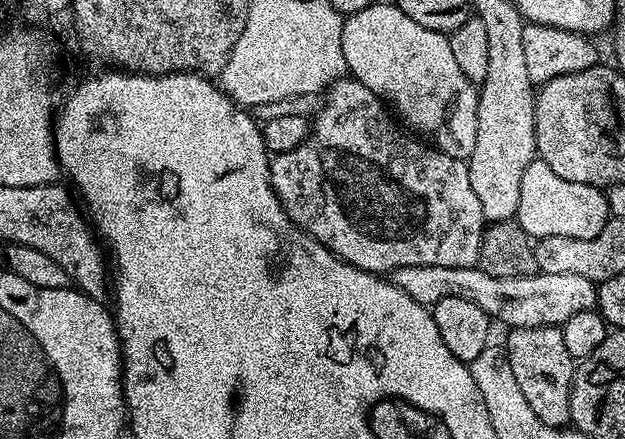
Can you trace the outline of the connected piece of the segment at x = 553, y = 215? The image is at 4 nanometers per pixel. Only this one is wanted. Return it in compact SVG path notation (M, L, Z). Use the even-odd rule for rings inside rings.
M537 158L530 162L530 166L526 166L522 174L522 191L518 194L518 210L514 219L521 224L525 234L536 240L551 236L594 238L594 234L602 234L609 222L608 198L592 184L558 178L558 174L554 174L544 160Z

